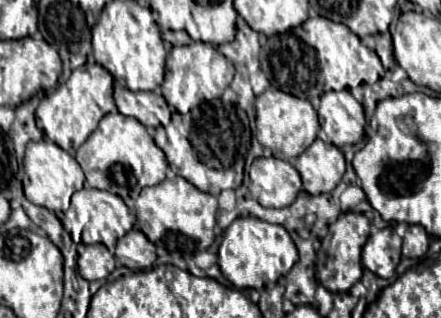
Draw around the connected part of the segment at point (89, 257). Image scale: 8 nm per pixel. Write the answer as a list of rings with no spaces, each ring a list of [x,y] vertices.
[[[90,244],[80,246],[78,258],[78,272],[86,280],[102,280],[114,270],[114,256],[108,252],[104,244]]]

